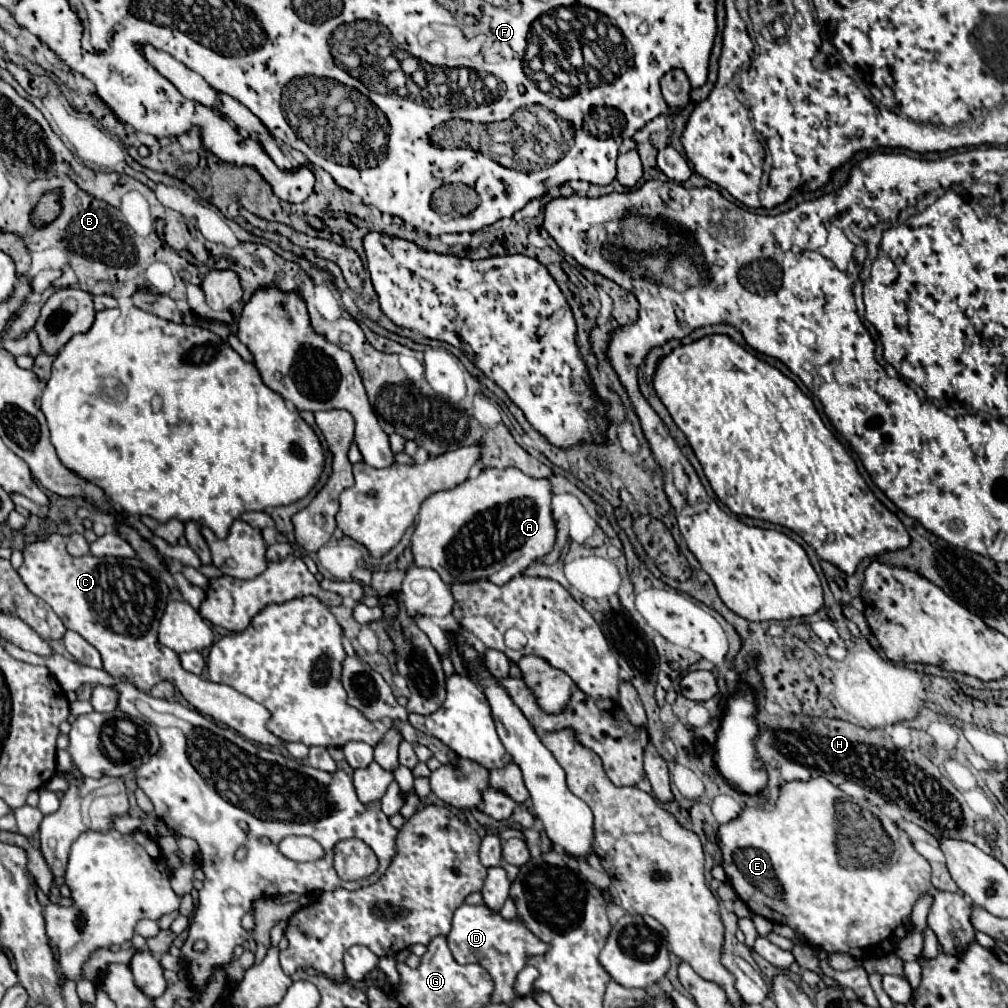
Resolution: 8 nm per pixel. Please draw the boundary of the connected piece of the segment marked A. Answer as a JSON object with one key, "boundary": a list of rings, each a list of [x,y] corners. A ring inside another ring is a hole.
{"boundary":[[[484,468],[476,478],[432,494],[424,500],[416,530],[412,536],[412,554],[416,566],[434,568],[446,584],[488,578],[504,584],[522,574],[532,562],[546,556],[556,544],[556,520],[552,516],[552,482],[548,478],[532,478],[518,468]]]}

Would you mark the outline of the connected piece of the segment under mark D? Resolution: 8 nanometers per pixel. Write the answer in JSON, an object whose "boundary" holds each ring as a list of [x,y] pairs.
{"boundary":[[[462,904],[454,914],[452,930],[446,938],[452,956],[458,964],[480,964],[492,976],[494,982],[494,992],[490,996],[492,1004],[512,1004],[518,998],[514,990],[518,972],[528,964],[532,956],[540,956],[548,950],[548,944],[544,944],[538,936],[528,932],[520,918],[506,920],[500,916],[500,912],[492,912],[484,904],[478,906]]]}

